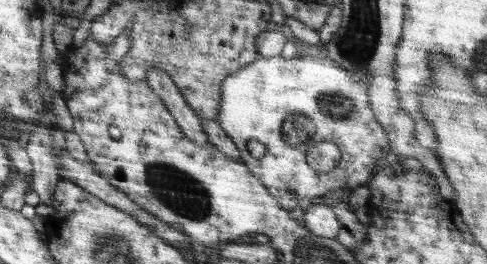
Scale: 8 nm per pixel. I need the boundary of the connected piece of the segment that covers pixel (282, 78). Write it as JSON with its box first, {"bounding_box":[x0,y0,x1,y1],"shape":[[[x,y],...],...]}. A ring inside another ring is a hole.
{"bounding_box":[217,55,391,211],"shape":[[[281,55],[276,57],[262,57],[253,61],[251,65],[239,69],[224,81],[223,105],[217,123],[229,138],[239,147],[241,162],[248,167],[268,190],[273,197],[278,199],[285,210],[291,211],[299,204],[299,198],[308,201],[313,197],[321,197],[329,190],[337,190],[343,186],[360,188],[367,186],[379,168],[379,158],[391,157],[391,140],[387,140],[387,131],[384,126],[373,124],[373,106],[367,96],[369,80],[353,80],[351,69],[339,68],[337,74],[337,61],[323,57],[292,57],[286,59]],[[257,140],[265,146],[265,153],[261,158],[254,158],[249,154],[247,142]],[[321,141],[337,144],[342,154],[338,165],[328,173],[317,173],[309,167],[305,156],[307,152],[315,150]]]}

